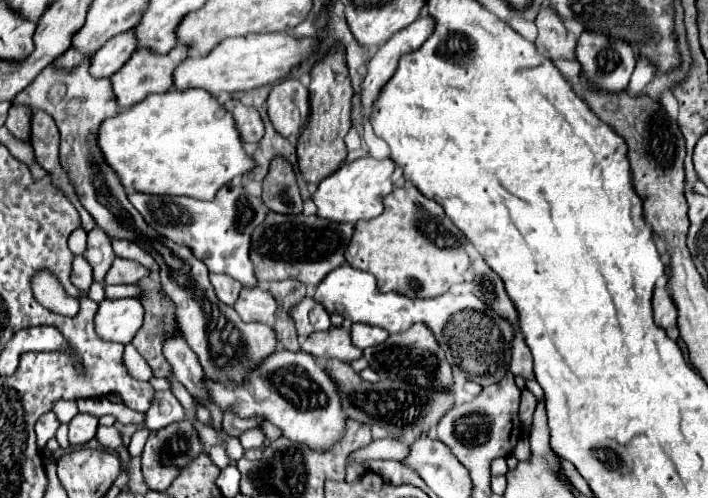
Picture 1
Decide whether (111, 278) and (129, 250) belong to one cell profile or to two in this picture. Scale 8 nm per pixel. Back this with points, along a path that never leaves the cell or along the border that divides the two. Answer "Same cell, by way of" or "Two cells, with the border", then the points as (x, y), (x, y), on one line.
Two cells, with the border (117, 257), (139, 262), (140, 264), (142, 264), (142, 266), (149, 268), (151, 275)

